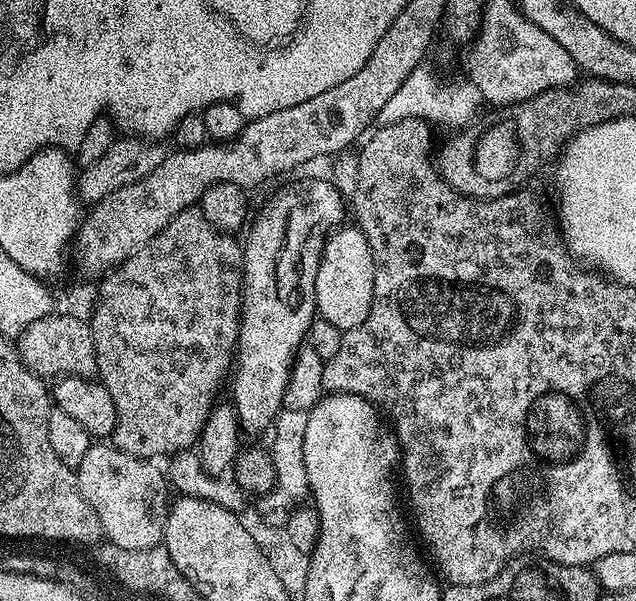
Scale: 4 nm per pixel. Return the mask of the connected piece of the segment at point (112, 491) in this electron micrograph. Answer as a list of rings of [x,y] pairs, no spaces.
[[[95,442],[85,454],[85,458],[81,458],[77,469],[79,489],[85,502],[89,502],[89,506],[93,506],[99,519],[102,535],[125,550],[149,550],[159,546],[163,538],[163,528],[166,526],[169,507],[169,497],[167,498],[169,480],[164,473],[162,476],[151,464],[154,463],[150,459],[125,454],[120,448],[116,448],[110,443]]]

